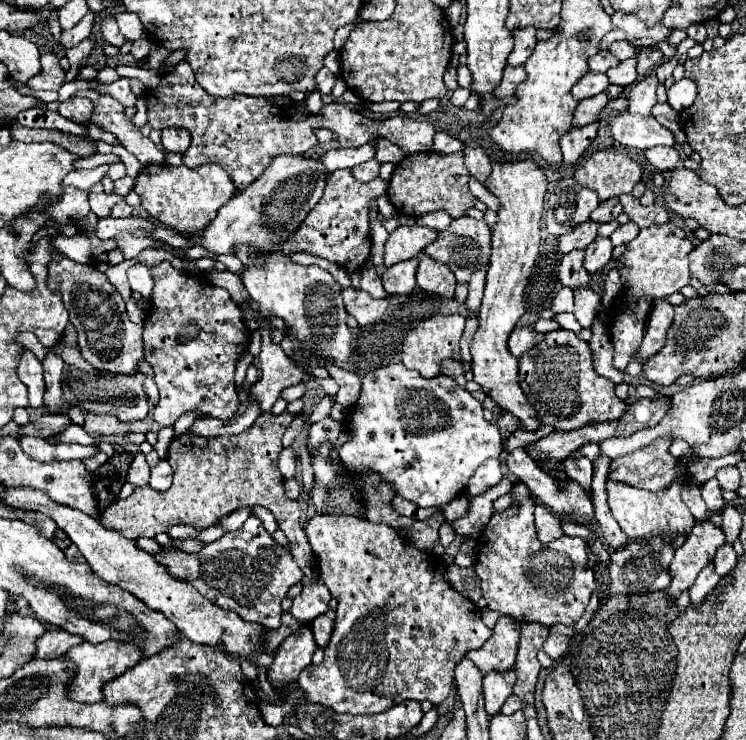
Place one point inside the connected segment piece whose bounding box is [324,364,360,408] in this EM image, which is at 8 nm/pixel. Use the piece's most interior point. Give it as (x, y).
(349, 391)

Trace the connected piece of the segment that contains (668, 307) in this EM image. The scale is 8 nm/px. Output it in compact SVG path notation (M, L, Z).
M656 300L646 324L644 340L632 358L638 358L642 364L646 364L648 358L658 354L660 348L664 346L666 332L672 326L672 320L674 320L674 306L666 300Z

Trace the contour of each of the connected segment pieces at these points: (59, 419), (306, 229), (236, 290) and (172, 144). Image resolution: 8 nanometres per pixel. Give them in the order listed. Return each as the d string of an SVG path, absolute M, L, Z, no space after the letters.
M44 414L38 420L30 420L24 426L18 426L16 434L18 436L40 436L40 438L48 438L54 436L58 432L64 432L70 426L70 418L64 414Z
M336 170L328 176L324 196L308 212L302 226L288 238L290 252L308 252L312 256L326 258L344 270L360 272L370 258L370 234L368 234L368 212L372 198L386 194L386 182L374 178L370 182L358 182L352 170Z
M228 270L223 272L210 271L207 273L207 278L214 284L228 290L231 298L237 304L248 302L250 300L249 294L245 289L239 275L236 275Z
M164 128L162 130L162 146L166 152L184 154L190 146L190 132L184 128Z

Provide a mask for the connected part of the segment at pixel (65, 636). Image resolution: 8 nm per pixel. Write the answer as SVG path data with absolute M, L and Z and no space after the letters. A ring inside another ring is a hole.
M62 628L48 630L38 642L36 642L36 656L34 658L58 658L68 652L68 648L84 642L82 636L64 632Z

